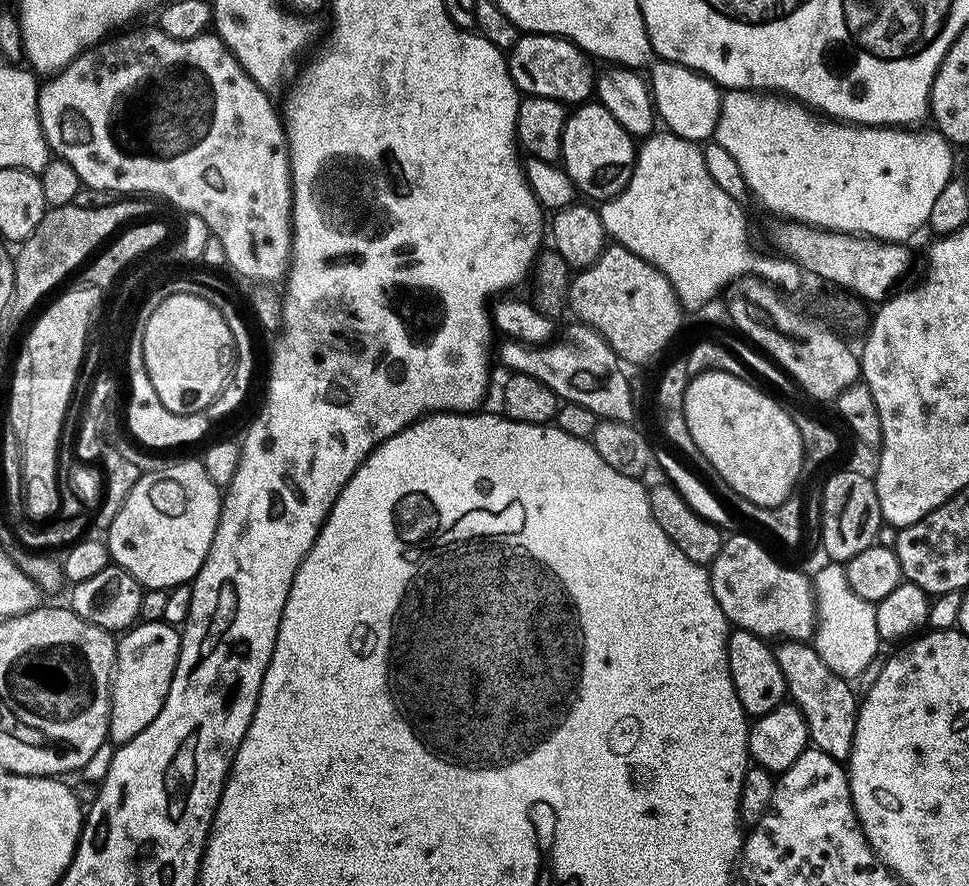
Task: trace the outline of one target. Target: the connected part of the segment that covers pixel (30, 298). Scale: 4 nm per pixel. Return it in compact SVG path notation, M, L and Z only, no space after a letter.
M116 198L113 200L116 200L113 204L100 204L97 208L83 208L80 202L57 208L49 207L32 237L19 245L20 257L17 255L14 260L16 265L15 311L30 311L55 284L63 285L65 283L63 280L76 267L79 269L113 233L123 229L129 222L139 221L149 215L147 199Z

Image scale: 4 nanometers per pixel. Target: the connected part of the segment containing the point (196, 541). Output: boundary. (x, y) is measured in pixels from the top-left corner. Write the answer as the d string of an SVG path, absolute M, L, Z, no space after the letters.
M203 459L180 460L157 472L145 471L106 531L111 563L129 572L145 590L171 590L195 580L212 545L221 503L221 489L210 482Z

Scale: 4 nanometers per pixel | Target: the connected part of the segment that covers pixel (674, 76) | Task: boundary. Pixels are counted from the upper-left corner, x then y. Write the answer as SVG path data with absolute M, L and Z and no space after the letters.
M663 58L655 61L650 75L652 103L659 109L658 116L663 127L678 138L693 142L711 141L716 134L720 117L721 89L713 80L701 76L693 68L676 64Z

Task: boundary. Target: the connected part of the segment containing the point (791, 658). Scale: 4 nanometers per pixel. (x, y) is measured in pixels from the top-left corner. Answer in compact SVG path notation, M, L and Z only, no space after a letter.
M780 640L777 645L774 651L778 670L782 670L782 678L788 687L787 695L791 703L796 705L806 722L811 747L830 754L830 758L835 760L847 761L848 755L852 753L858 707L858 696L852 693L852 688L848 685L851 683L845 677L834 674L834 670L830 670L830 666L822 662L811 643L802 640Z

